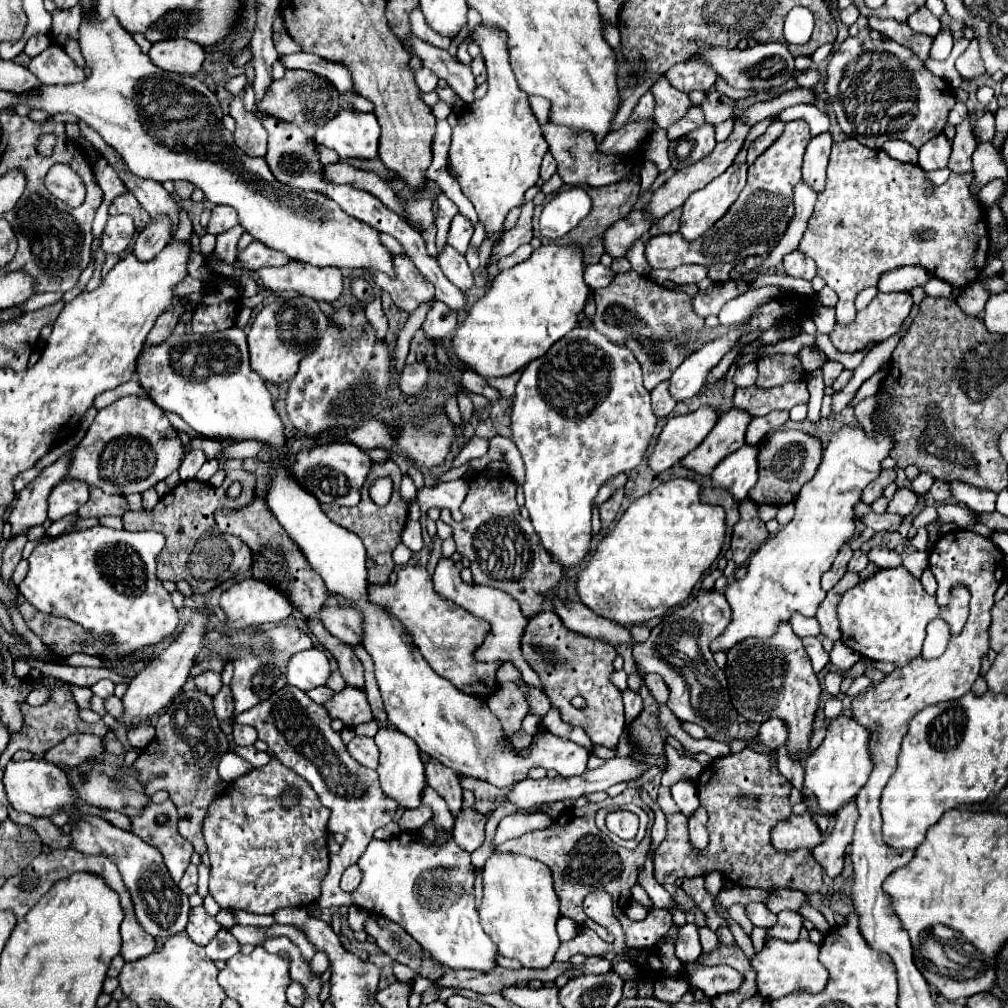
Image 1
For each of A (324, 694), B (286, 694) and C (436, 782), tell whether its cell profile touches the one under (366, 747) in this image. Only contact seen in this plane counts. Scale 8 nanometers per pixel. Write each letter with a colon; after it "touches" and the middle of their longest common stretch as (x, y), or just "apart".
A: apart
B: touches (357, 760)
C: apart

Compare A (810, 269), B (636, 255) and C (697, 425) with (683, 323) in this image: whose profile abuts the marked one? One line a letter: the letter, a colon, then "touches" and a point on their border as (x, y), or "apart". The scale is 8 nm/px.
A: apart
B: touches (639, 272)
C: apart

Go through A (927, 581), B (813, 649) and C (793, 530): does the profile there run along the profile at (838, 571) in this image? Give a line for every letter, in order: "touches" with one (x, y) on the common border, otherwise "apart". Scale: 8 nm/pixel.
A: apart
B: apart
C: touches (829, 568)

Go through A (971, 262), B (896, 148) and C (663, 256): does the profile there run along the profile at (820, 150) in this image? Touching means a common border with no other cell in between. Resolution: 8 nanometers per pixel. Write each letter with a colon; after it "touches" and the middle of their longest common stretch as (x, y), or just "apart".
A: touches (826, 167)
B: apart
C: touches (803, 156)

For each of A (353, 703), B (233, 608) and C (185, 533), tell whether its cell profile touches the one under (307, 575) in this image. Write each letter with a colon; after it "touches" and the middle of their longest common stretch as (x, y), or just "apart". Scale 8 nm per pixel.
A: touches (355, 687)
B: touches (278, 588)
C: touches (228, 508)

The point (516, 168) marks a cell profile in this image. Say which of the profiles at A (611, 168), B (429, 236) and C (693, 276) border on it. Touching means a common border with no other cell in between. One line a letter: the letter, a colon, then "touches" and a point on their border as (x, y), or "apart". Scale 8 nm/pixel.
A: touches (544, 139)
B: apart
C: apart

